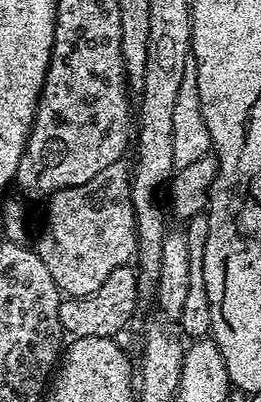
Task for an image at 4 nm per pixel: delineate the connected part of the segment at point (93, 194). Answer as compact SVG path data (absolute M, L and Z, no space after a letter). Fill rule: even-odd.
M111 163L95 179L87 179L79 187L64 189L48 198L46 205L49 206L45 209L45 226L42 229L40 226L36 234L35 248L65 297L86 297L99 291L115 267L128 265L136 258L137 228L128 164Z

